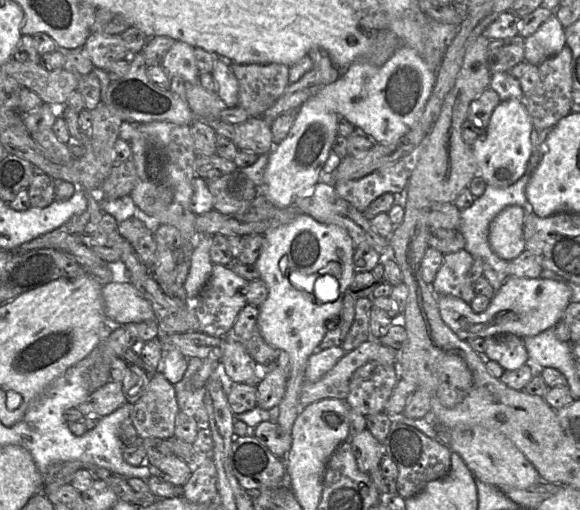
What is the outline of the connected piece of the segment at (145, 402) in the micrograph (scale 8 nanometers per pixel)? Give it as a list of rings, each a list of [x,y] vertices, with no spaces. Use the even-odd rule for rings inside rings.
[[[157,370],[144,394],[134,403],[130,418],[138,437],[170,439],[179,411],[174,384]]]

